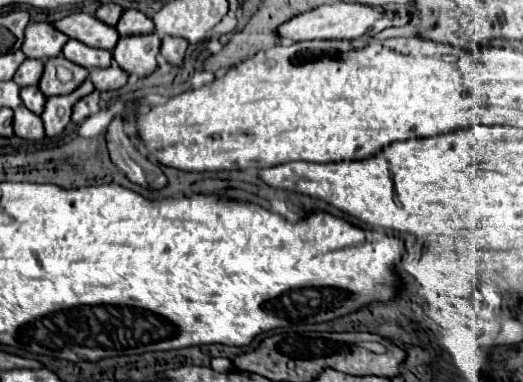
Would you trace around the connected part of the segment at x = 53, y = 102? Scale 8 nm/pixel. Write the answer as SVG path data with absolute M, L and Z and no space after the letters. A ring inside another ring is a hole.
M84 80L74 92L70 94L62 94L62 96L50 96L46 100L44 112L42 112L42 120L44 120L44 128L46 128L46 136L60 136L64 132L64 128L70 124L70 112L72 106L86 94L90 94L94 90L90 80Z

